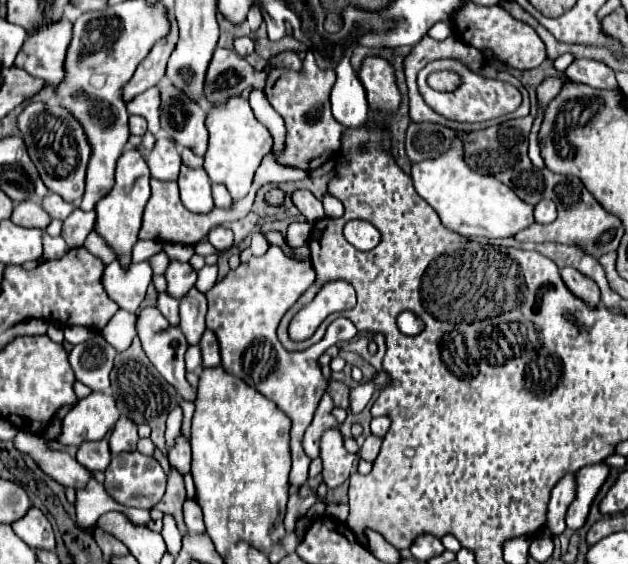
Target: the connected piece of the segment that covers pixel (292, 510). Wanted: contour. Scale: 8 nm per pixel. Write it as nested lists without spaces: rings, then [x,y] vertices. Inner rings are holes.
[[[295,493],[289,497],[283,522],[288,533],[295,531],[297,518],[304,516],[316,501],[317,497],[314,495],[302,498],[298,493]]]

